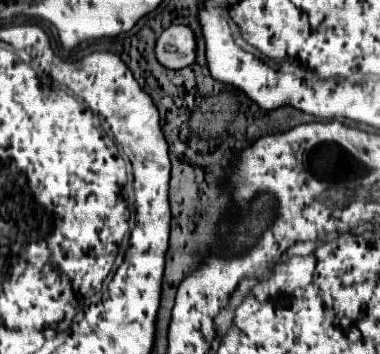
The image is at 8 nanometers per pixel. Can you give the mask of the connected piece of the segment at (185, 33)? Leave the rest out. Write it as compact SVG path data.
M178 24L166 28L156 42L156 58L166 68L186 68L196 62L196 36L190 26Z

